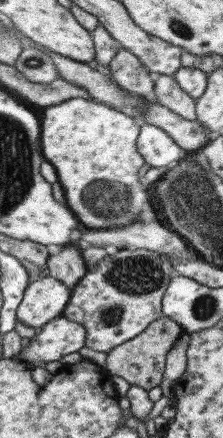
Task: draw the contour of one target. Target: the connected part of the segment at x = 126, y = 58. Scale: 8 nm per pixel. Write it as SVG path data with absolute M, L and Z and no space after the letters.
M121 47L118 56L110 66L115 82L129 92L154 96L156 76L143 64L143 61L127 48Z

